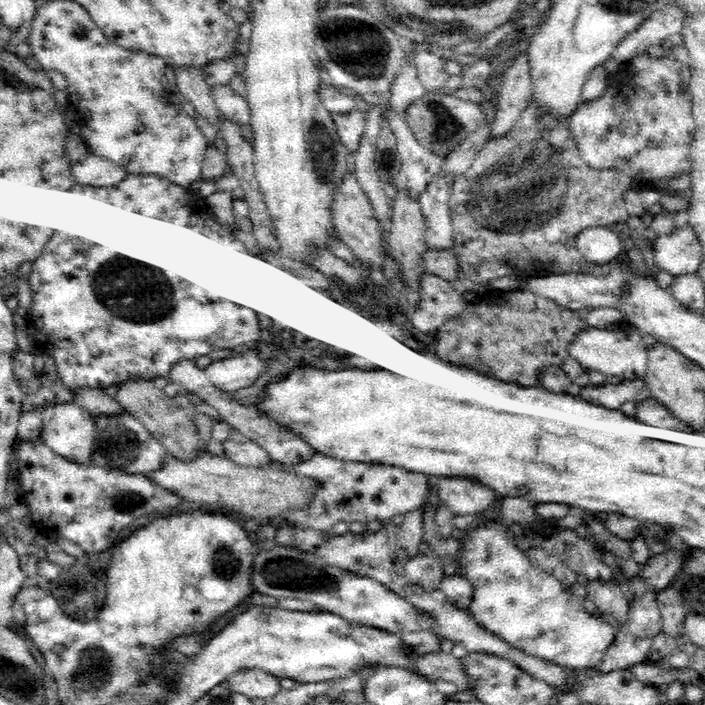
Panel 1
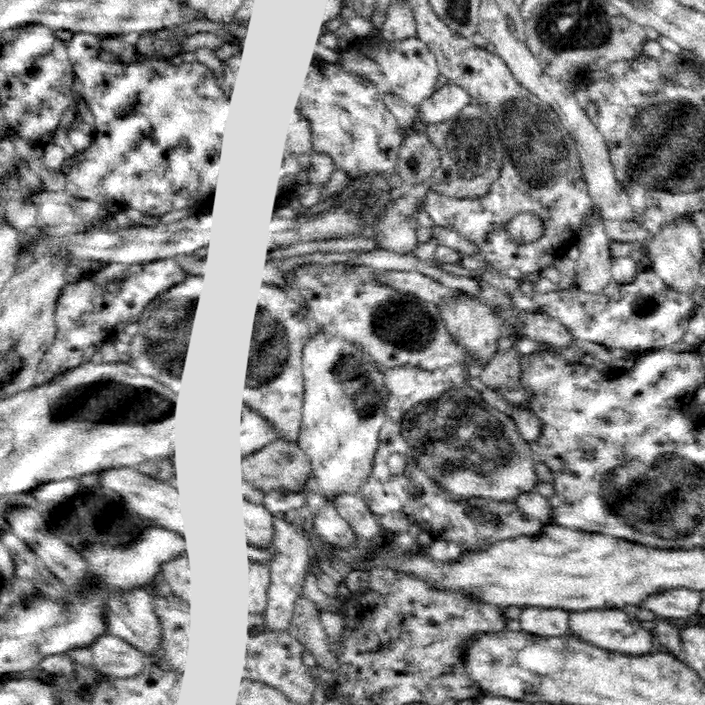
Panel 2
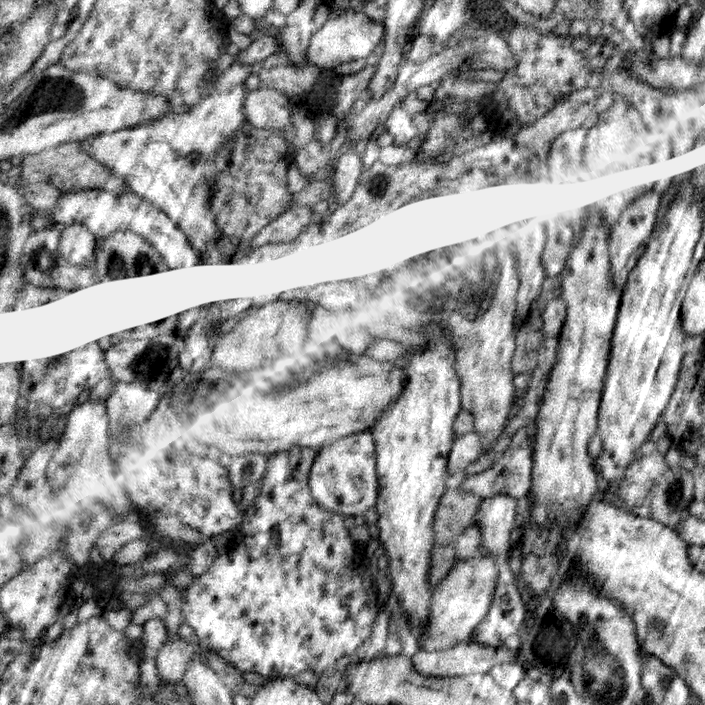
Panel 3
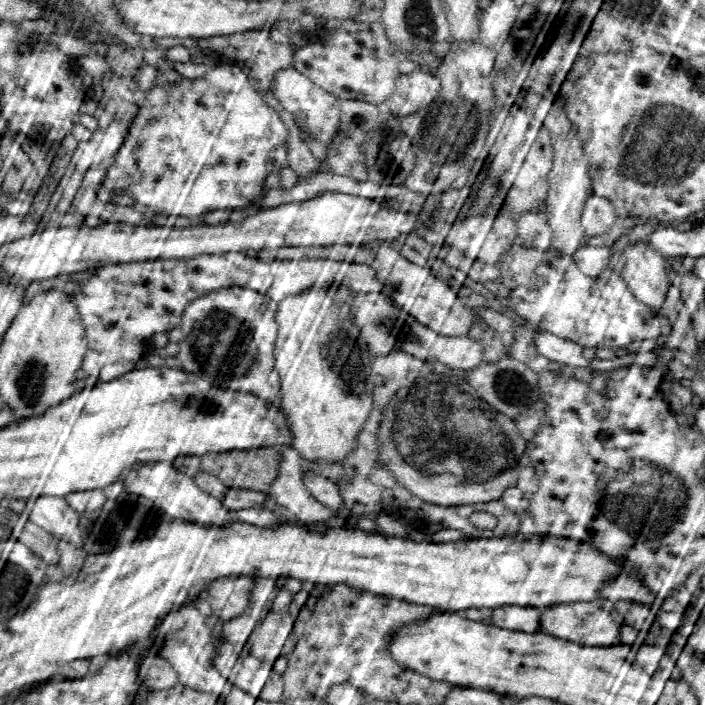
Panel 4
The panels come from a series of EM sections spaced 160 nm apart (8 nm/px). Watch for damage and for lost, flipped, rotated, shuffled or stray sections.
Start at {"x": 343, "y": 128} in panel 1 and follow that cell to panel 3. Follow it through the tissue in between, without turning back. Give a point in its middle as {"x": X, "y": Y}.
{"x": 129, "y": 403}

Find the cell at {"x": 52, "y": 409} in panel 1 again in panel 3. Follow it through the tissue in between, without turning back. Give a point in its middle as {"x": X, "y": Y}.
{"x": 465, "y": 596}

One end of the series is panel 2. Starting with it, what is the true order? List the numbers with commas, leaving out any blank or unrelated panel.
2, 4, 3, 1

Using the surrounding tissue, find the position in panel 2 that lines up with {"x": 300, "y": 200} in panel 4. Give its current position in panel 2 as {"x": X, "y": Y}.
{"x": 334, "y": 204}

